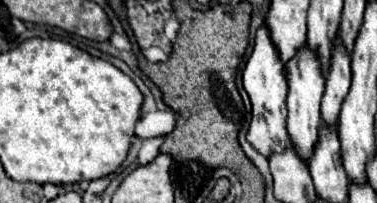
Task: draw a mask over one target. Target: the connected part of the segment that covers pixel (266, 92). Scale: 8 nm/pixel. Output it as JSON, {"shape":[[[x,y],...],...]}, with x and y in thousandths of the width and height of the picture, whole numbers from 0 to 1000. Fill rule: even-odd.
{"shape":[[[692,128],[682,148],[682,187],[676,187],[676,227],[671,227],[671,266],[655,296],[655,325],[645,345],[645,433],[666,483],[671,512],[671,581],[666,581],[666,621],[655,650],[655,700],[698,768],[719,768],[719,759],[740,759],[756,749],[756,729],[767,719],[767,670],[761,670],[761,522],[756,522],[756,483],[761,483],[761,384],[751,365],[751,315],[735,276],[735,246],[724,236],[724,207],[714,197],[714,158],[703,128]]]}

